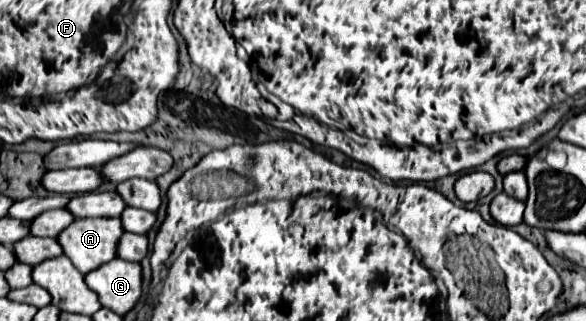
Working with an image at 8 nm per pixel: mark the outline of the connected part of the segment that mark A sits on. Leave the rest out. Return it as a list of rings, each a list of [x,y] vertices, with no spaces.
[[[111,217],[75,219],[57,241],[81,273],[89,273],[117,257],[123,225]]]

